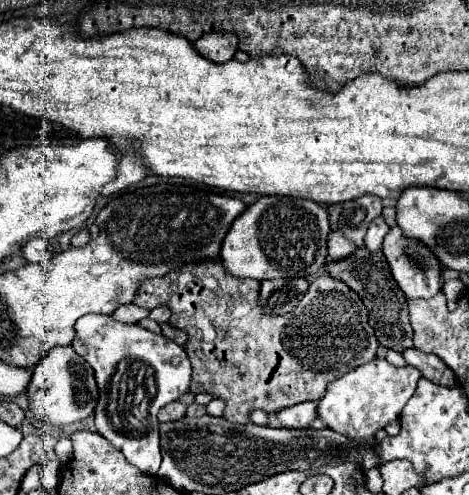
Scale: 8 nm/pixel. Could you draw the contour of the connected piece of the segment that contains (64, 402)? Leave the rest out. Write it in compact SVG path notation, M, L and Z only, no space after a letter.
M54 347L44 355L34 367L32 379L28 383L30 411L36 419L62 427L86 419L98 401L98 389L94 381L92 367L72 351L72 347Z

